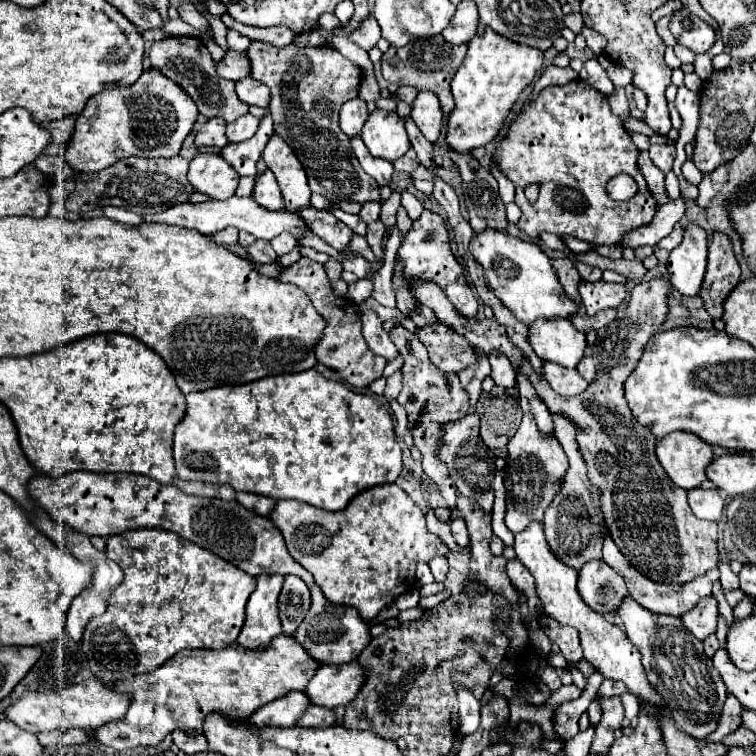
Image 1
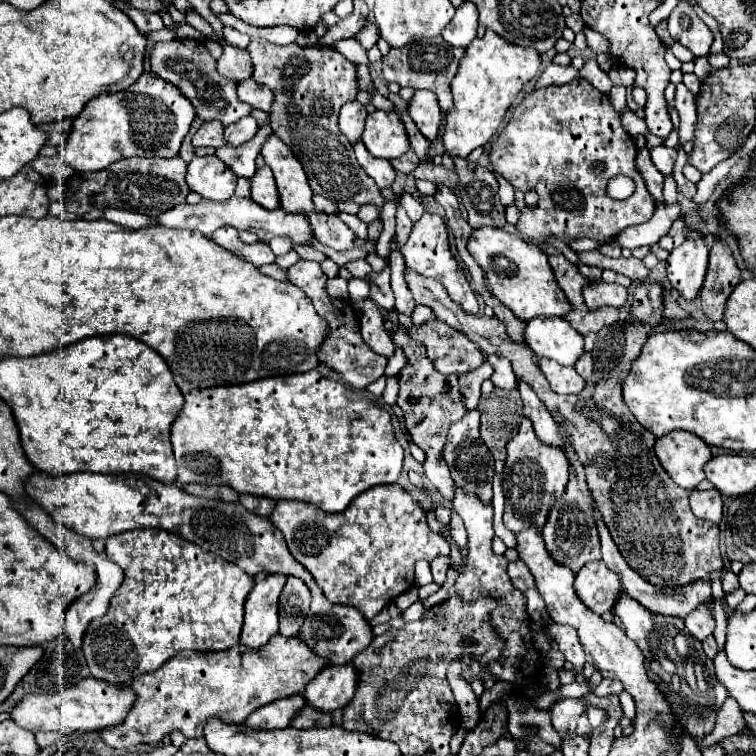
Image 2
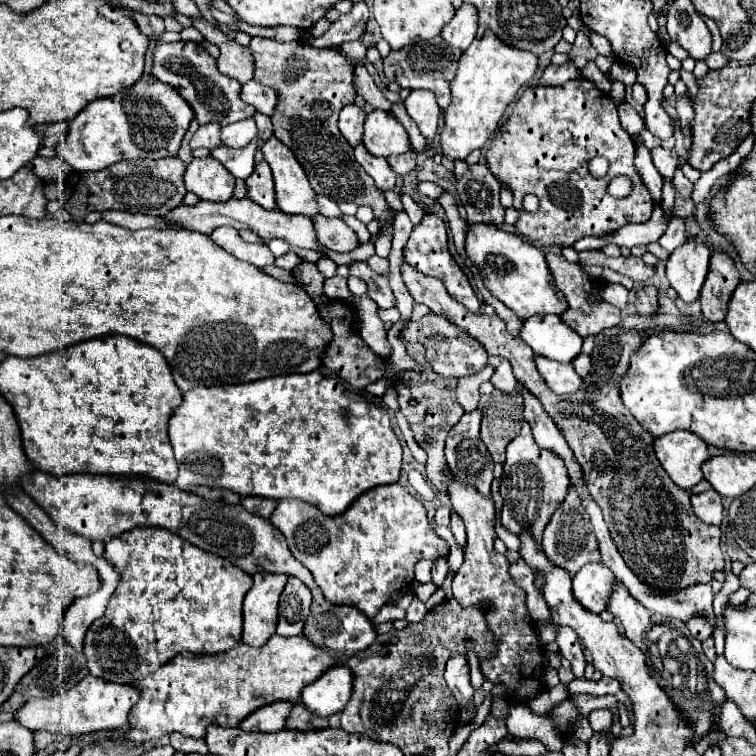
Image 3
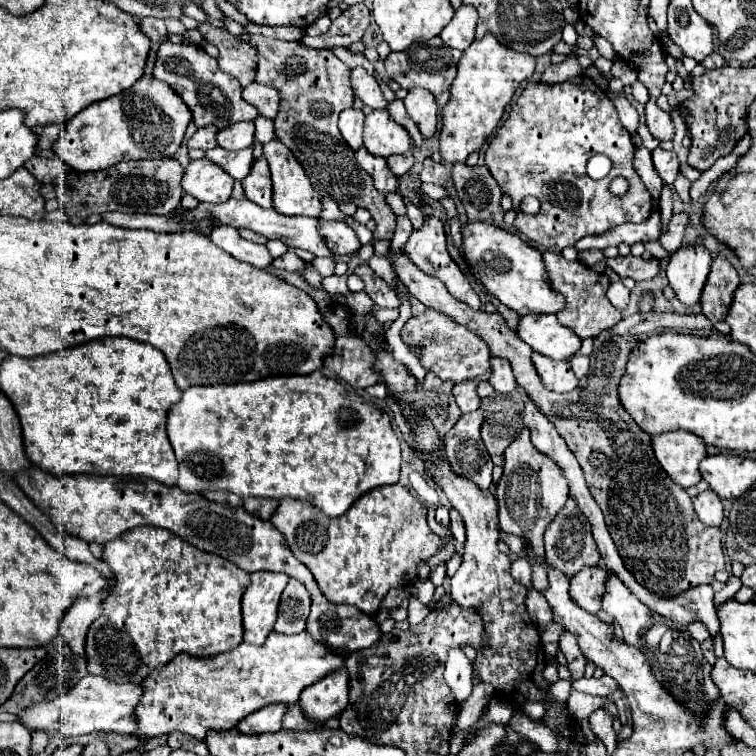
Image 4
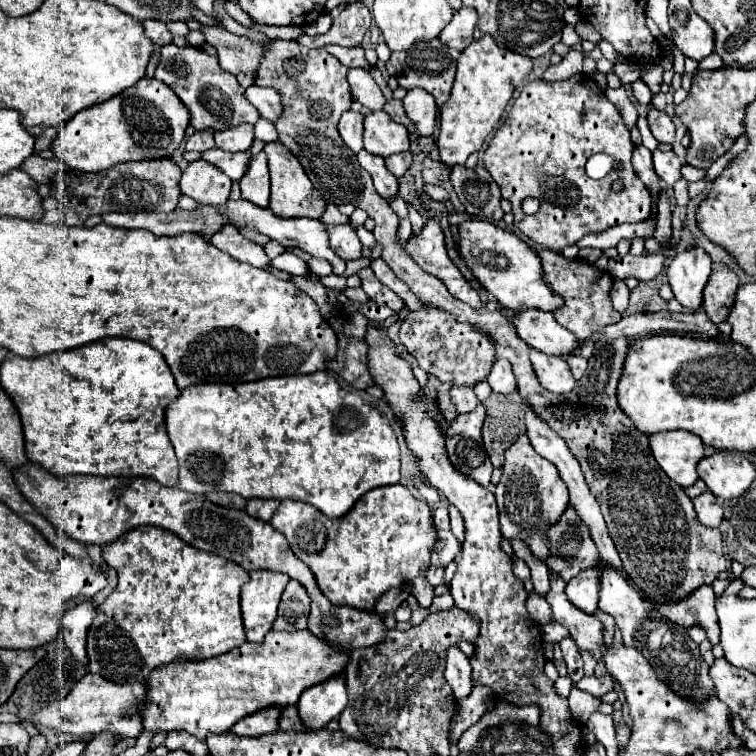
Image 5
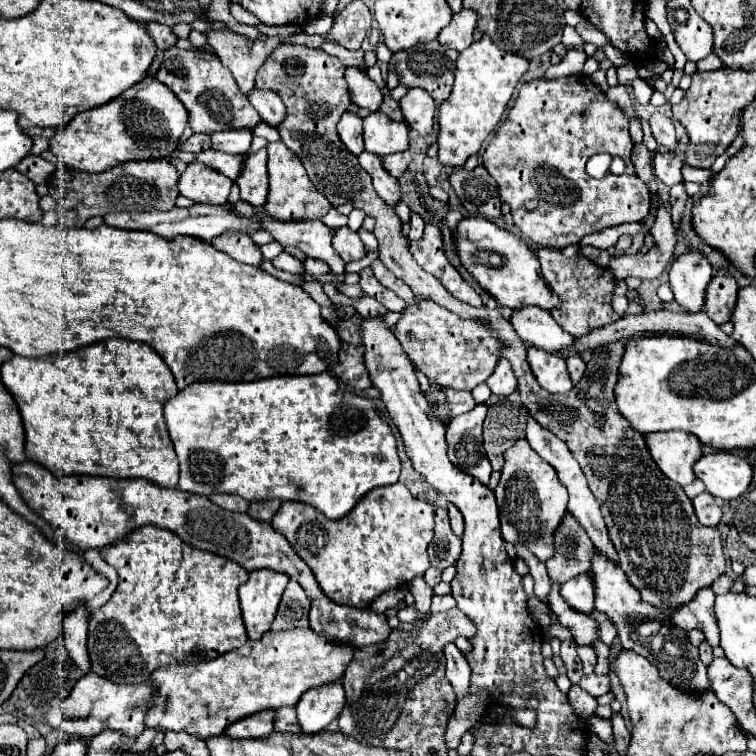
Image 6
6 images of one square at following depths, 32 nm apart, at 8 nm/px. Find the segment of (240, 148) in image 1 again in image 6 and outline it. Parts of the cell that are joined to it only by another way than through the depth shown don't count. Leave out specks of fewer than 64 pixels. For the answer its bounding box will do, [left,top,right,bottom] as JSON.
[194,150,244,180]

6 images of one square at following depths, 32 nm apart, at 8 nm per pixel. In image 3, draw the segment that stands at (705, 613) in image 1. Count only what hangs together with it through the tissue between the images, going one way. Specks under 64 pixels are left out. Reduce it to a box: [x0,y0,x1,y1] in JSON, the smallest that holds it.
[686,616,712,642]

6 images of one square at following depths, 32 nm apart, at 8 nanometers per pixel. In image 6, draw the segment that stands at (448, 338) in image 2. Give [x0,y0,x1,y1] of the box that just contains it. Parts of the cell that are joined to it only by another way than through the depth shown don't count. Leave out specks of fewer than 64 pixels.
[396,296,504,390]

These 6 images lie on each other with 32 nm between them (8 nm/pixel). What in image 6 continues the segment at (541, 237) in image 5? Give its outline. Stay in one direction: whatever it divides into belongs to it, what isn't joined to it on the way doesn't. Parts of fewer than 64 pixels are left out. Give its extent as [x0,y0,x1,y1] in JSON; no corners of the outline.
[482,74,650,248]

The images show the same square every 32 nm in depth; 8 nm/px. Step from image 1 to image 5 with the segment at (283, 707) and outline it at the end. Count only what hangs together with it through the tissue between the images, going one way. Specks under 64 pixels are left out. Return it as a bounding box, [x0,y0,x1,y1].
[230,708,280,736]

